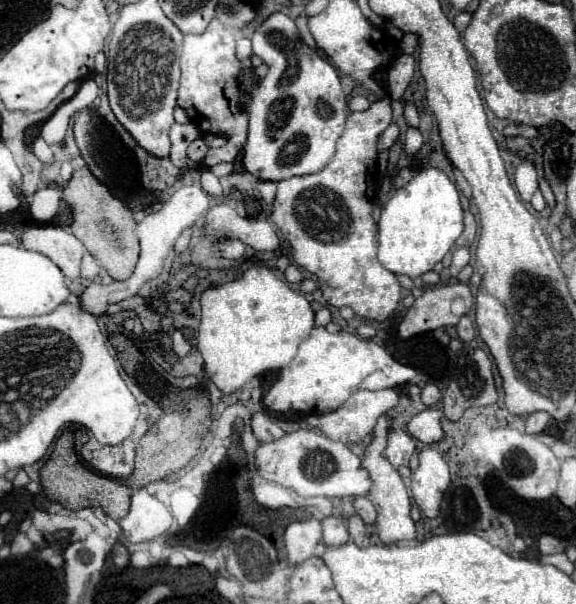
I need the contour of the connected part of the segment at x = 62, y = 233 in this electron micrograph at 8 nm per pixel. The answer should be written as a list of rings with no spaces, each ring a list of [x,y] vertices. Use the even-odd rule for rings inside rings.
[[[34,225],[22,235],[22,245],[50,257],[68,279],[80,277],[80,261],[86,247],[72,235],[68,227]]]

